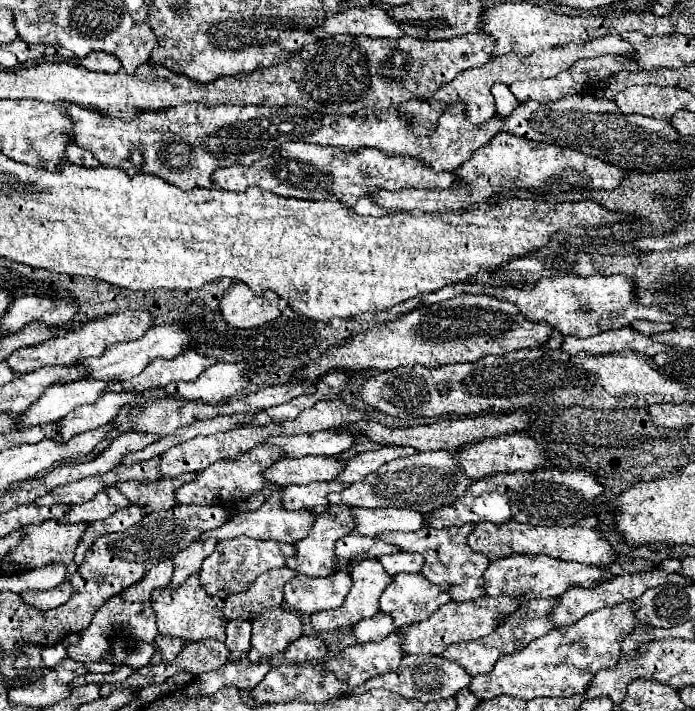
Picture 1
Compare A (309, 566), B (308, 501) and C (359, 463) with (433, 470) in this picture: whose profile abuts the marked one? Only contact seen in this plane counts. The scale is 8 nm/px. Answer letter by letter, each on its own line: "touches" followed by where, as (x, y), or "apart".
A: touches (341, 504)
B: touches (335, 492)
C: touches (382, 465)

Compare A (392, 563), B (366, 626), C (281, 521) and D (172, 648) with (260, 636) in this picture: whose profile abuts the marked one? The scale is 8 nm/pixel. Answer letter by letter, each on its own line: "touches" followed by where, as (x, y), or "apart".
A: apart
B: apart
C: apart
D: apart

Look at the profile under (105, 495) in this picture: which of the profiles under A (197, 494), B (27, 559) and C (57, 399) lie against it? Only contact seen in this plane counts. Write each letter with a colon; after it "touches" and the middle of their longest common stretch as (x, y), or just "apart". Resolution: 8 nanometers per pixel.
A: apart
B: touches (74, 523)
C: apart

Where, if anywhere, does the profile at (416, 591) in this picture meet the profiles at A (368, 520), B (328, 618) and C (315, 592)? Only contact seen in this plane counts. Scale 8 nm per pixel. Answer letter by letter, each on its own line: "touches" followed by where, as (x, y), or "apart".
A: apart
B: touches (383, 591)
C: apart

